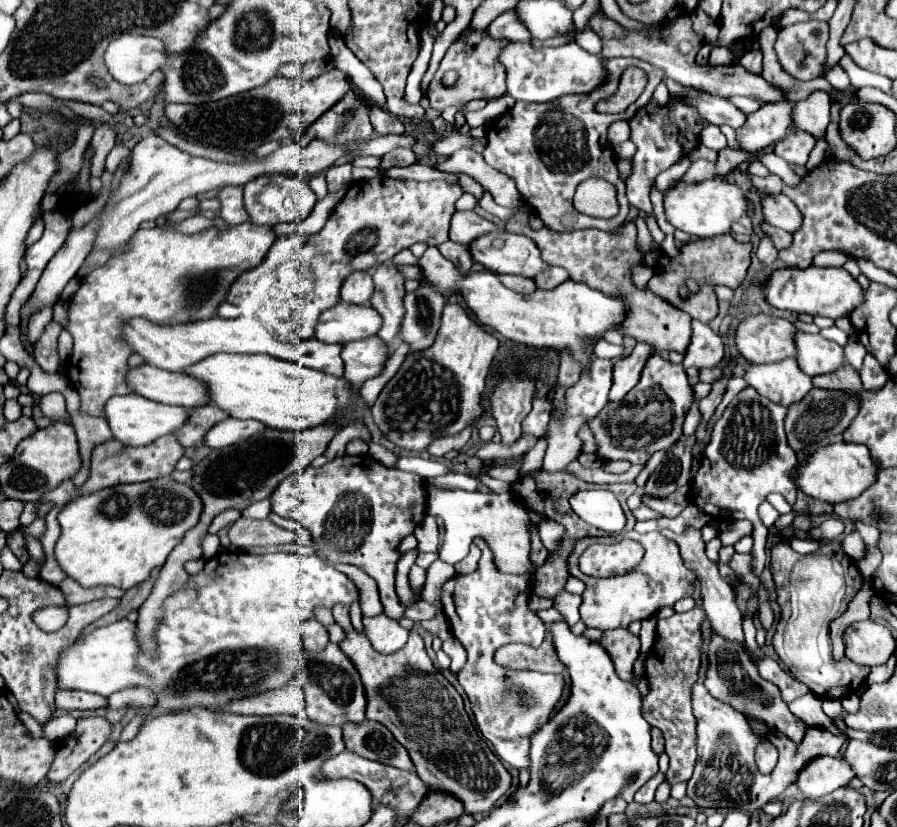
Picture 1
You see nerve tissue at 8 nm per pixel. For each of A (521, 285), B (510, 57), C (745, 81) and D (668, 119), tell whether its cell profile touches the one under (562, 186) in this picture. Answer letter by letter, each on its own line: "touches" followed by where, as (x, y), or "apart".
A: apart
B: touches (571, 93)
C: touches (639, 59)
D: touches (626, 195)

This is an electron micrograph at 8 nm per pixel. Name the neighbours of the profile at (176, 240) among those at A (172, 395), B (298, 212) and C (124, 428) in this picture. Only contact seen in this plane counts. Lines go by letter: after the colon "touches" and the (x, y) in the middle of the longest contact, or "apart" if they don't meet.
A: touches (127, 382)
B: touches (260, 224)
C: touches (113, 396)

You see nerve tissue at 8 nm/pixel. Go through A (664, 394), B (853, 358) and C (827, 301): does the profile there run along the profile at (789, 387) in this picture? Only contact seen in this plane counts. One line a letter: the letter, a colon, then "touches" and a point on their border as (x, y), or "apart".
A: apart
B: apart
C: apart

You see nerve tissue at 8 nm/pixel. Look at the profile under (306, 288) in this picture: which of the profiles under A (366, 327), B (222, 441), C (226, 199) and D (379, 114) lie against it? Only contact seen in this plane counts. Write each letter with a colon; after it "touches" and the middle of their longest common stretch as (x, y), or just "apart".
A: touches (321, 314)
B: apart
C: apart
D: apart

